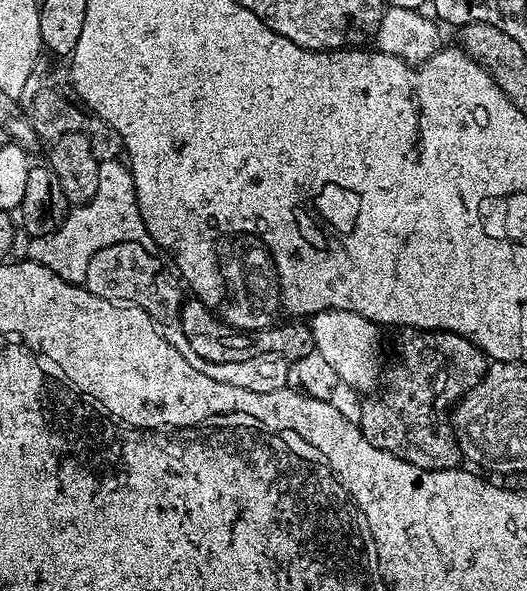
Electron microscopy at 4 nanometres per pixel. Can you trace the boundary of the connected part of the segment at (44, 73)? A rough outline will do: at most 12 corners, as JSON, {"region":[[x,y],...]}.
{"region":[[67,68],[30,71],[18,104],[37,138],[81,133],[98,162],[122,135],[85,105]]}

